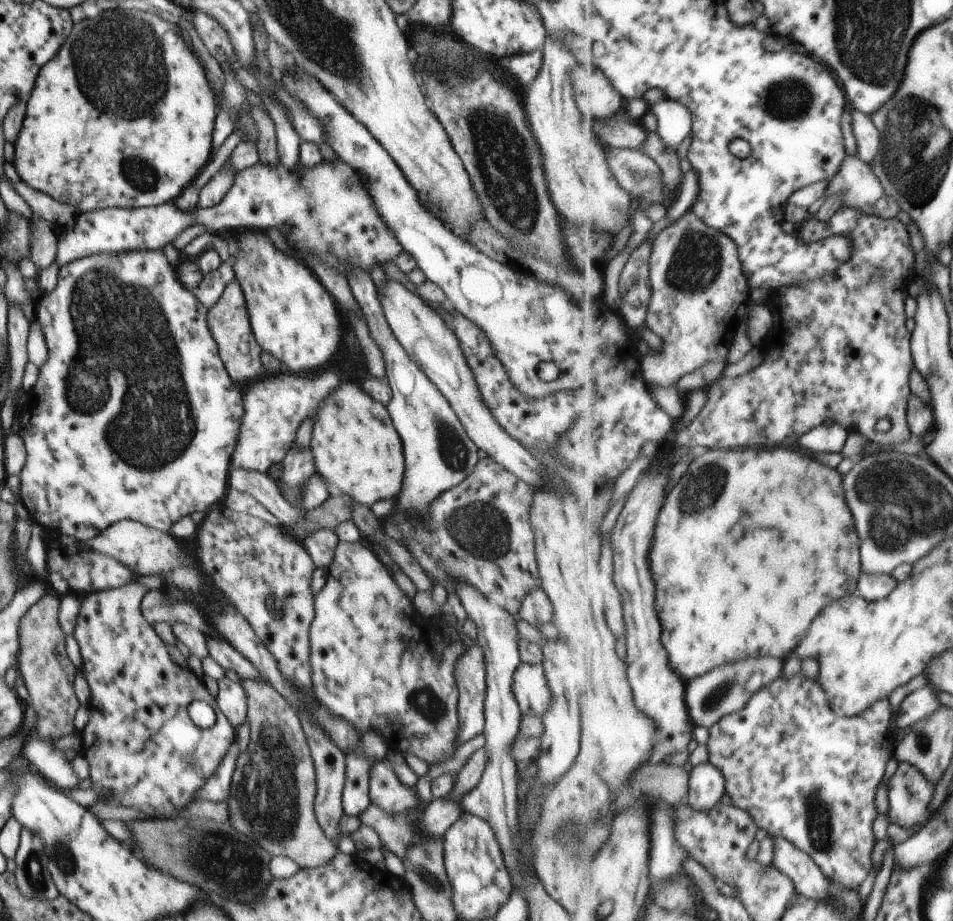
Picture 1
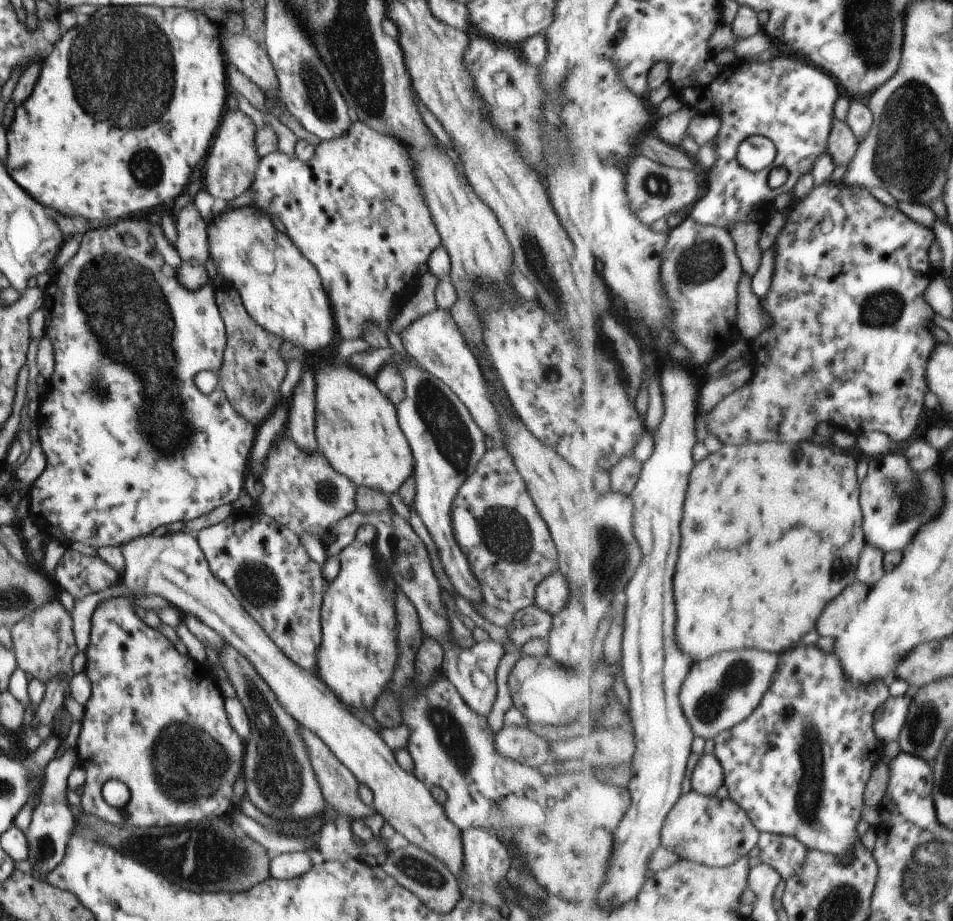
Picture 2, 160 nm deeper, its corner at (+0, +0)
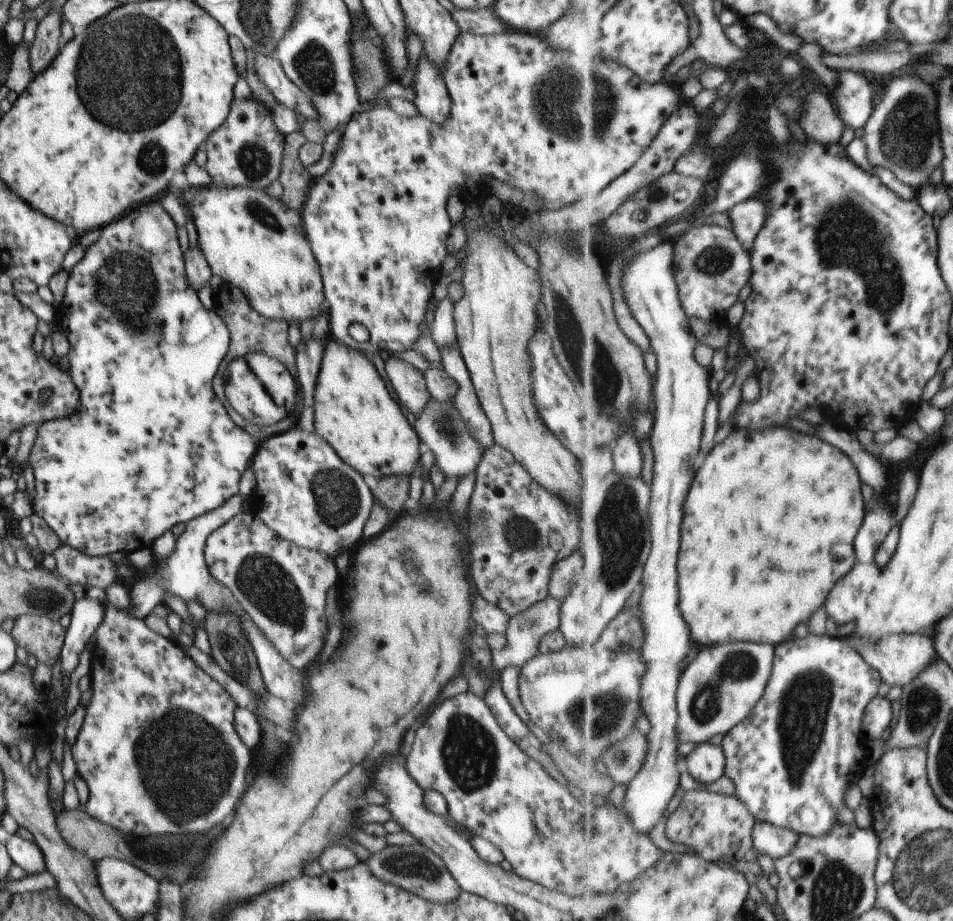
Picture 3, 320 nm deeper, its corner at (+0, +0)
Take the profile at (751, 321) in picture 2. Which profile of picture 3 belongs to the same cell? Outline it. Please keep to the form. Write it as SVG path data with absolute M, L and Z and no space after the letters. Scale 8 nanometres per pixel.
M755 196L736 204L729 212L727 212L732 222L731 229L735 231L739 240L746 246L746 249L750 250L751 254L755 239L759 236L761 229L765 226L766 218L769 216L766 204L767 202L765 202L763 196Z

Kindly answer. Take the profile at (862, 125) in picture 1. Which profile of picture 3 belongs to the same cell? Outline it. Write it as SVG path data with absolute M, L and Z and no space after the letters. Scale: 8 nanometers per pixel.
M836 71L838 73L838 85L835 87L835 100L837 109L845 126L851 126L859 130L864 128L874 111L873 101L875 91L871 82L852 71Z

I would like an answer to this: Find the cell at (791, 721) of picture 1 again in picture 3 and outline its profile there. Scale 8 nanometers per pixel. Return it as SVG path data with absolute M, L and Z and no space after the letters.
M808 634L802 639L791 638L791 640L782 642L777 646L772 675L761 700L743 722L724 735L721 743L726 754L726 776L733 781L736 790L735 796L739 797L747 805L747 808L750 808L751 814L757 822L772 822L777 826L793 829L800 835L814 837L831 832L833 825L839 823L837 818L839 818L841 808L845 806L847 788L857 782L868 765L870 757L867 756L866 752L868 751L869 738L862 731L862 720L866 714L867 705L878 695L881 683L883 683L881 673L867 664L867 661L863 660L863 657L841 638L825 634L820 636Z

